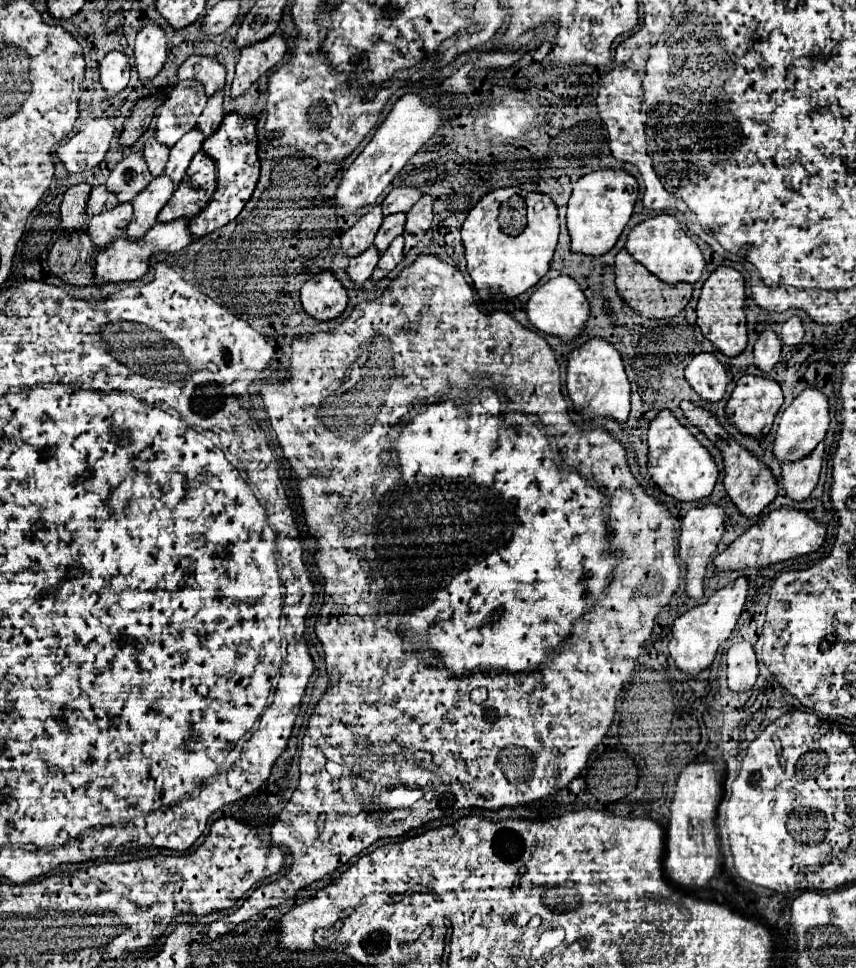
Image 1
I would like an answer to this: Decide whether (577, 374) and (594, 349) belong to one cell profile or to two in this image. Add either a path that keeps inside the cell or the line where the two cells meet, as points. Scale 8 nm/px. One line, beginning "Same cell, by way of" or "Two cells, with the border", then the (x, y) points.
Same cell, by way of (598, 356)

